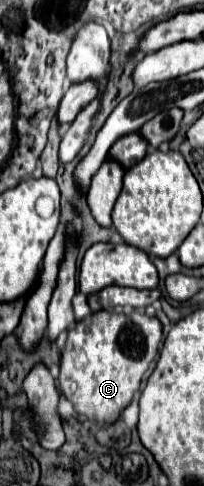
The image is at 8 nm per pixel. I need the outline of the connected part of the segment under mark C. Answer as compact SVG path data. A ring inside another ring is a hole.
M115 311L87 315L69 329L59 361L61 391L75 405L79 415L85 415L89 421L113 423L139 389L143 373L157 355L159 341L161 321L157 317L139 311L133 311L131 315Z

